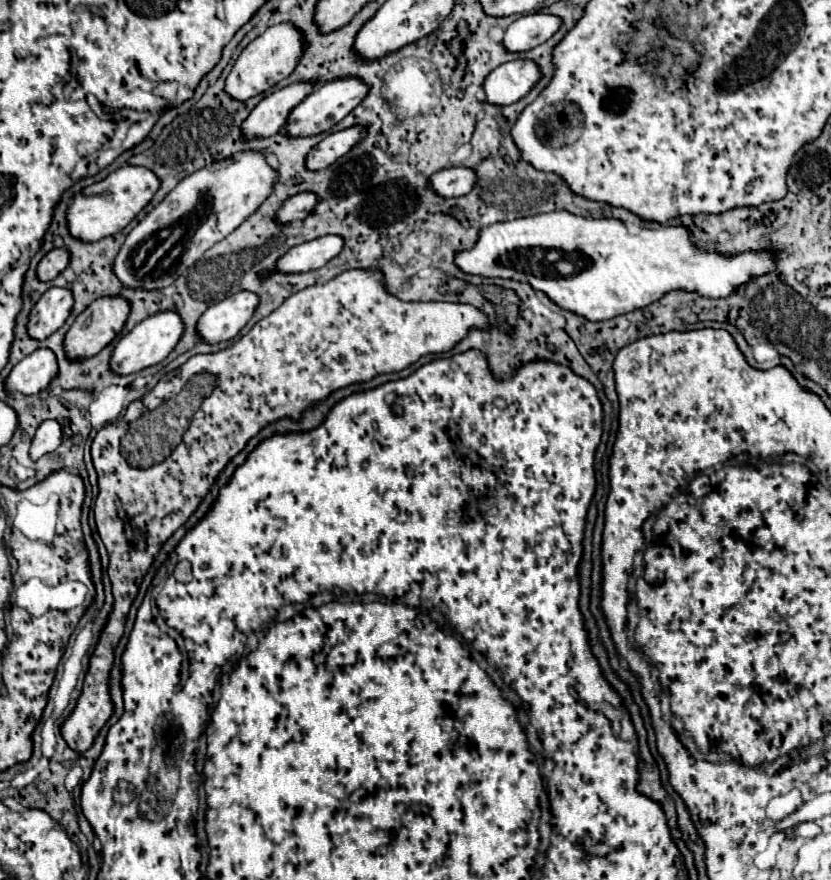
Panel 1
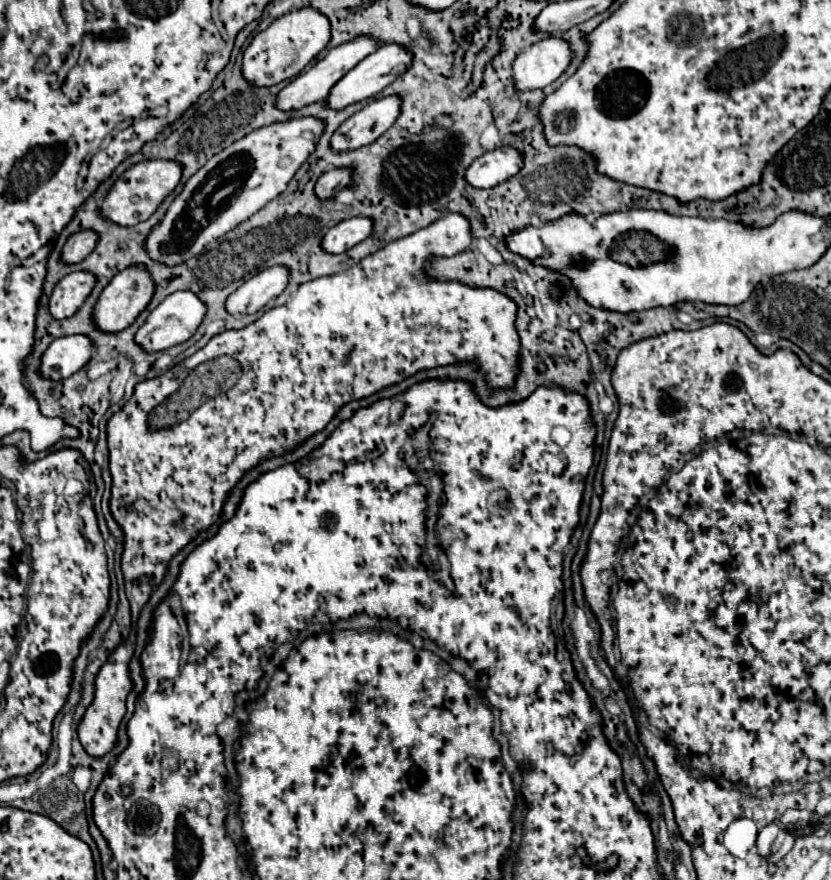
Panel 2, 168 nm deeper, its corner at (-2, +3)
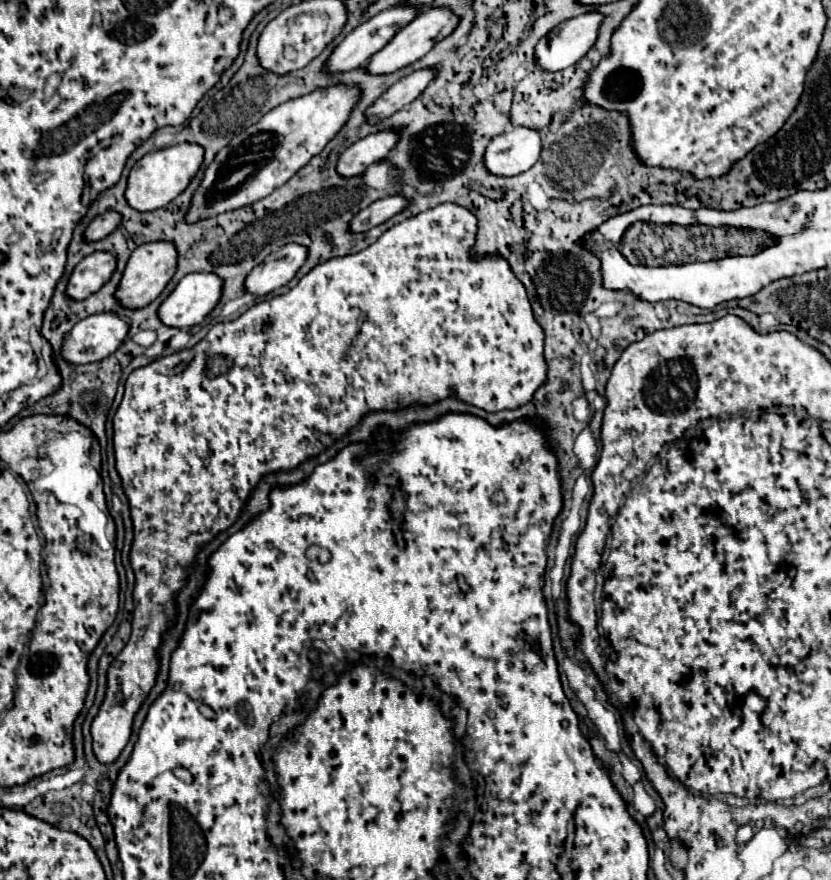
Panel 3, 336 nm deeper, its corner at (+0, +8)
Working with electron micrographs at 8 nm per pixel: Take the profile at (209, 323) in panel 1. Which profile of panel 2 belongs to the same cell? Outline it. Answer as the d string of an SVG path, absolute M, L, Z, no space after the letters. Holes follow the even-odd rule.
M285 266L267 268L249 278L241 288L237 288L227 298L225 310L233 316L255 314L285 290L287 280L289 280L289 270Z

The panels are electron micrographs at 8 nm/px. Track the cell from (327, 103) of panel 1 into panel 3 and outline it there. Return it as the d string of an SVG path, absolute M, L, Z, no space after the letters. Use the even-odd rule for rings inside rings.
M429 7L427 11L423 11L421 15L417 15L407 27L403 27L403 29L387 43L387 47L383 47L381 51L377 51L377 53L371 57L371 61L367 63L367 71L381 75L381 73L393 73L393 71L397 71L397 69L403 69L403 67L407 67L407 65L415 63L415 61L421 59L425 53L429 53L441 39L449 37L449 35L457 29L457 25L459 25L459 19L457 19L457 15L455 15L451 9L447 9L447 7Z

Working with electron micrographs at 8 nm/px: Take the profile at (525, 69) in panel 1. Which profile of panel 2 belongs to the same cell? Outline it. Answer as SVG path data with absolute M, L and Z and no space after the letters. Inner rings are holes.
M549 36L527 50L513 62L513 84L517 90L535 90L555 82L569 66L569 44L557 36Z

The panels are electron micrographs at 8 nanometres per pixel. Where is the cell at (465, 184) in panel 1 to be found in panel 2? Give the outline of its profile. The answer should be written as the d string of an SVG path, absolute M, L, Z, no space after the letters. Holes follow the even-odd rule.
M495 148L479 156L471 168L467 168L465 180L473 188L493 188L515 176L521 166L521 154L515 148Z

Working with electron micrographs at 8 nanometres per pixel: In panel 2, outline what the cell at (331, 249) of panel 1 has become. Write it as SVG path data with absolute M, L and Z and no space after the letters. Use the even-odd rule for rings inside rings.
M349 218L333 226L321 240L321 248L329 254L343 254L371 234L369 218Z

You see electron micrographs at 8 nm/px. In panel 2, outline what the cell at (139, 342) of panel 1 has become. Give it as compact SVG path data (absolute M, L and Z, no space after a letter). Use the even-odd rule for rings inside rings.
M189 290L173 292L149 314L145 324L137 330L135 344L147 354L167 350L167 348L171 348L175 344L181 344L181 342L189 340L195 334L195 330L199 328L203 316L205 316L205 306L199 302L199 298L193 292L189 292Z

